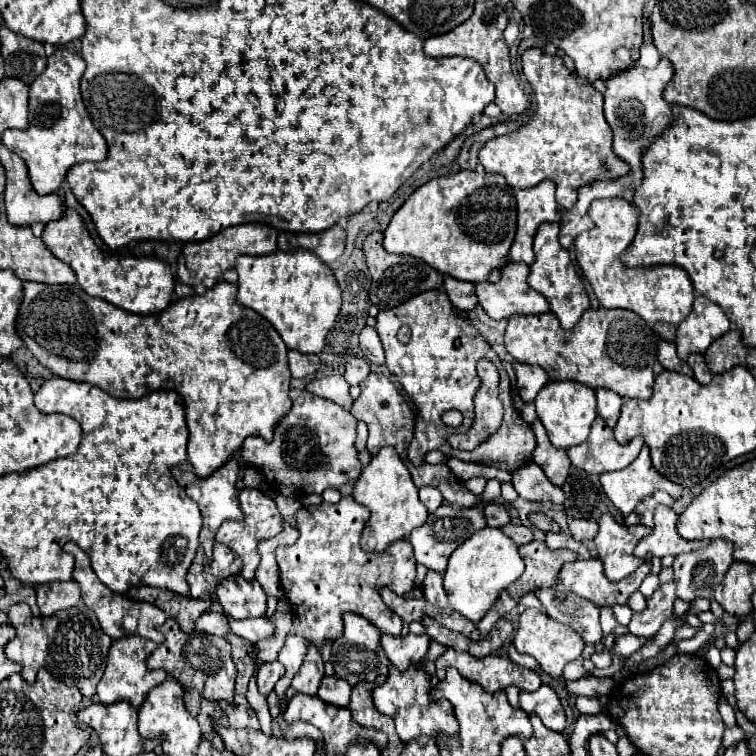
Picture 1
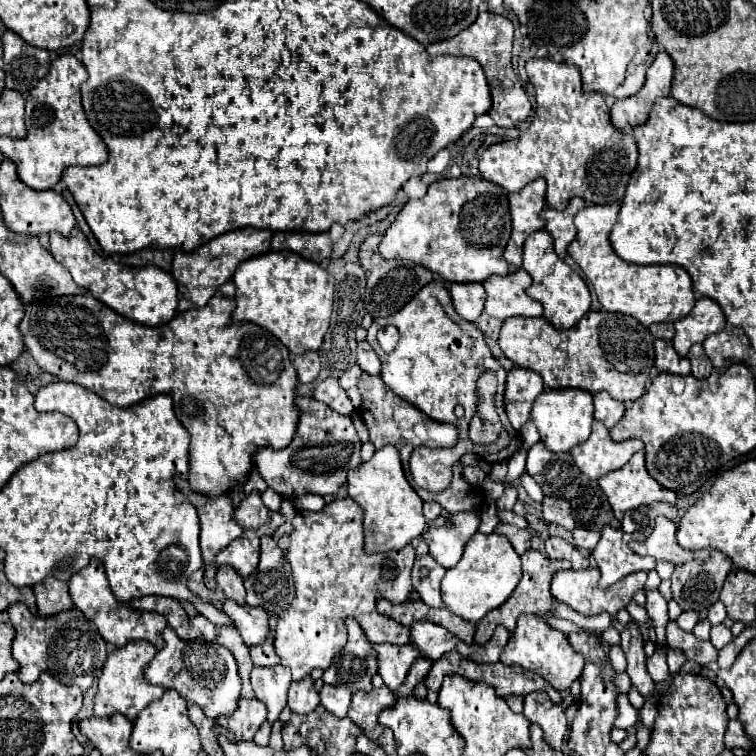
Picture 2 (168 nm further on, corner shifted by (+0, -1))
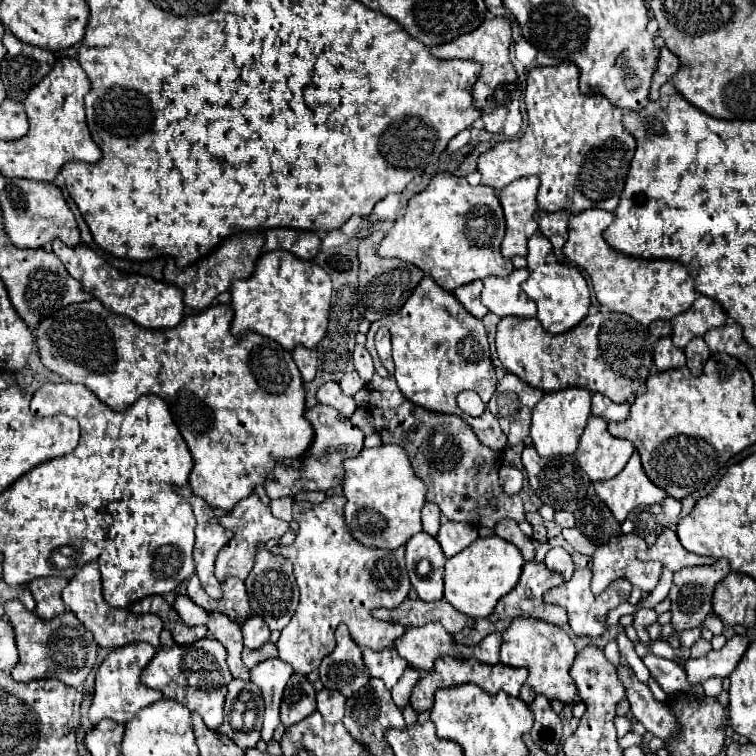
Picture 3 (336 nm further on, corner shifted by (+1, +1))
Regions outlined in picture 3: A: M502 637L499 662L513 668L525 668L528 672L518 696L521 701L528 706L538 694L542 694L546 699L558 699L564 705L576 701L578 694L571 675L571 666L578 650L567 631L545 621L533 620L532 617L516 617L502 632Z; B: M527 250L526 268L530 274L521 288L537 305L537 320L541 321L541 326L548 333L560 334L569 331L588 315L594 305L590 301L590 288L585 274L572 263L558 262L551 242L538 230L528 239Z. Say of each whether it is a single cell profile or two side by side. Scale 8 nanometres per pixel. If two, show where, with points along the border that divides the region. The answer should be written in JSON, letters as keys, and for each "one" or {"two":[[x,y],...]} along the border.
{"A":"one","B":"one"}

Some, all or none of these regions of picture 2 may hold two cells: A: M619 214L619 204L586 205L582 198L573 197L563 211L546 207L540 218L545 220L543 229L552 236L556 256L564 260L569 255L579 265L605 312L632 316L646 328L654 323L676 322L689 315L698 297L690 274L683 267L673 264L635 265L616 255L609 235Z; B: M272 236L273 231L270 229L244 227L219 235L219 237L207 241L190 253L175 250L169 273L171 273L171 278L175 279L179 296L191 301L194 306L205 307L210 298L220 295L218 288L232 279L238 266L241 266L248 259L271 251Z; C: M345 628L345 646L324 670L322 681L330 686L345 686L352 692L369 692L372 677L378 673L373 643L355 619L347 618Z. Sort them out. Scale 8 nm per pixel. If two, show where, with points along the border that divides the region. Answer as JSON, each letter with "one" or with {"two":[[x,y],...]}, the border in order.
{"A":{"two":[[585,204],[573,217],[572,221],[576,232],[567,245],[567,254]]},"B":"one","C":"one"}

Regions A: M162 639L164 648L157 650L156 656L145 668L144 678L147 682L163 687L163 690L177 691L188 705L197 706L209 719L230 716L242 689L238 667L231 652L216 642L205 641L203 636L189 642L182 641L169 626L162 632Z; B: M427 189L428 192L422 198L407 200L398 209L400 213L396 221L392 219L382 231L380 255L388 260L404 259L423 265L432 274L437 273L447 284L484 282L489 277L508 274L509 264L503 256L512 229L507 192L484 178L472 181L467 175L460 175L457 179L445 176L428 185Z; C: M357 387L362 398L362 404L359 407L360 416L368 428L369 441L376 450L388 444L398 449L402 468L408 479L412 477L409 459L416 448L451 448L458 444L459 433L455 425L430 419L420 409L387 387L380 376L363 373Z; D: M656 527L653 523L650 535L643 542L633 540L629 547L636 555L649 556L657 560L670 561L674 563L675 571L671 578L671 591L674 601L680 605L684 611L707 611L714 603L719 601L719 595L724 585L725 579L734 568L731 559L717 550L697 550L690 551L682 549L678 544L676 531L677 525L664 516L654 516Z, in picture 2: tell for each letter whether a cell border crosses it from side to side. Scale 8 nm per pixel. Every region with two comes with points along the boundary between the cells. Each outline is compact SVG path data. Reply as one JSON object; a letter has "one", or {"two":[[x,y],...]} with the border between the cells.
{"A":"one","B":"one","C":"one","D":{"two":[[711,550],[705,560],[692,559],[674,565]]}}

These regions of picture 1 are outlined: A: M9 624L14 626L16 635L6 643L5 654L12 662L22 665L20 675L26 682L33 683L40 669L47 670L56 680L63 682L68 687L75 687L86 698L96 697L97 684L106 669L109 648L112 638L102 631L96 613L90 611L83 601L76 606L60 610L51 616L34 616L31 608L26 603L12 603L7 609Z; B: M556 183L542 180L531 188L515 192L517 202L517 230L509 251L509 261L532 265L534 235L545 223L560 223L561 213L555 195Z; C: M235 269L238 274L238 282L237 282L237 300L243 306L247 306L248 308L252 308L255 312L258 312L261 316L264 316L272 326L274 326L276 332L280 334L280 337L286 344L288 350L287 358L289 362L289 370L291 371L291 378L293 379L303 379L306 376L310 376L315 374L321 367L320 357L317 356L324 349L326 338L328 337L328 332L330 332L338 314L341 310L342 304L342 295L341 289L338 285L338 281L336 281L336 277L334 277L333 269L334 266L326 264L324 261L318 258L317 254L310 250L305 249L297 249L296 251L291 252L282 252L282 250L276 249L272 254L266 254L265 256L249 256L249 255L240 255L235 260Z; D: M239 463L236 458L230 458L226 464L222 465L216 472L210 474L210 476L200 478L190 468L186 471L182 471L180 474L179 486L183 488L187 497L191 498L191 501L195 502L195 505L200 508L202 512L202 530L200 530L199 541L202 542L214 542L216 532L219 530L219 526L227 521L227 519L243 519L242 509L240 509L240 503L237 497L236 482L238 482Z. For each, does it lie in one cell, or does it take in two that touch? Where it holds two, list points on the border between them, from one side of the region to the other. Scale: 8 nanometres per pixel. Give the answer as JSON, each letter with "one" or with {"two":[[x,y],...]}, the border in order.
{"A":"one","B":"one","C":{"two":[[289,349],[293,348],[303,353],[317,354]]},"D":"one"}

